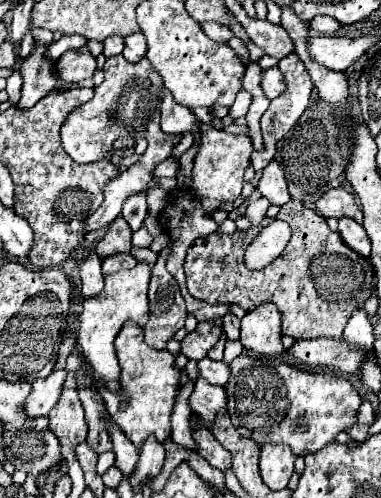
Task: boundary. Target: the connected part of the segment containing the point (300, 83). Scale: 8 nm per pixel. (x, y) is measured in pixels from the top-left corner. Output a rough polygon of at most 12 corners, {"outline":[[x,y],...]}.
{"outline":[[296,53],[280,59],[286,91],[262,115],[266,149],[252,153],[256,173],[272,161],[314,89]]}

